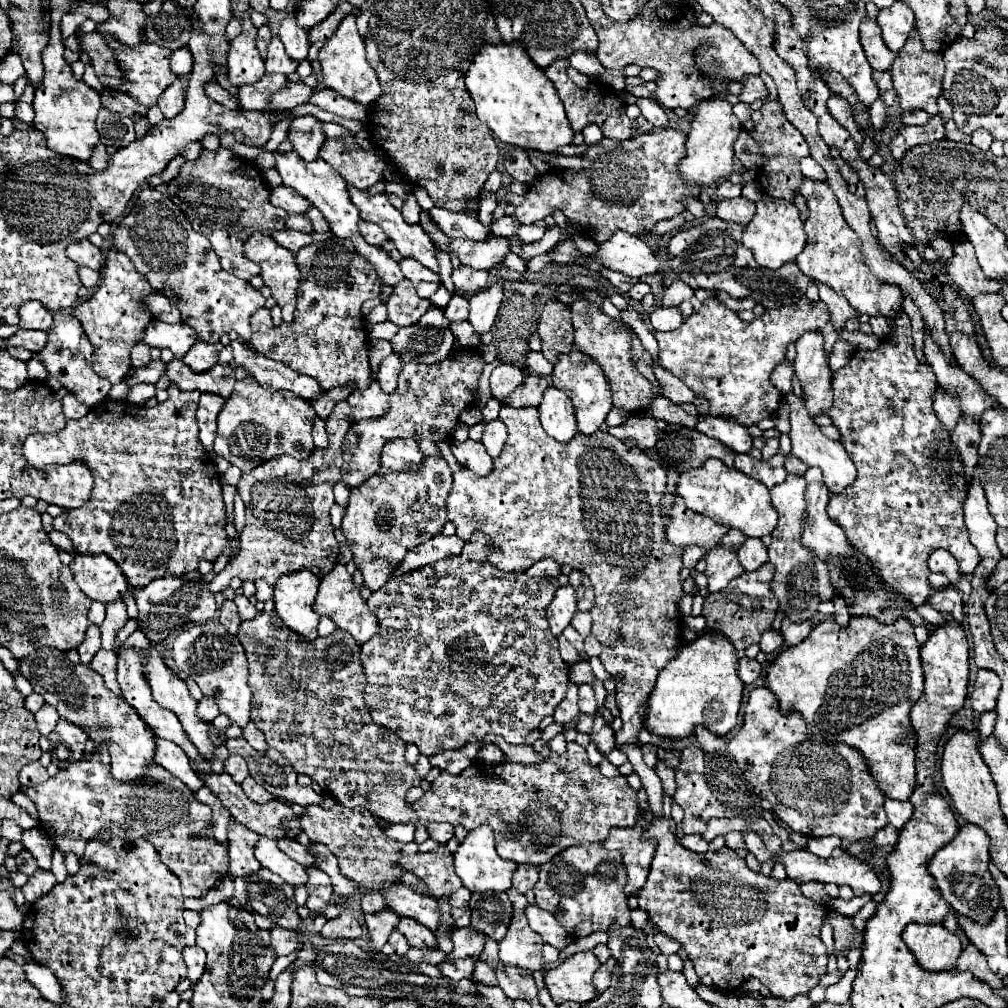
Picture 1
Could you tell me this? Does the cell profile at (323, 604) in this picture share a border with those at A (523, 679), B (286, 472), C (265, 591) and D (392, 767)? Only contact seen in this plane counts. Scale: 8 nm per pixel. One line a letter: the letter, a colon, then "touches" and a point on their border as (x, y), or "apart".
A: touches (377, 620)
B: touches (329, 571)
C: apart
D: touches (350, 635)

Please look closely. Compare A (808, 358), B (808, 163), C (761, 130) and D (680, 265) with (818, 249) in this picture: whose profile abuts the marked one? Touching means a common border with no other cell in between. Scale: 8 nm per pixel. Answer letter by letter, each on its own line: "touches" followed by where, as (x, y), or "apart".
A: apart
B: touches (814, 179)
C: touches (800, 187)
D: touches (801, 271)

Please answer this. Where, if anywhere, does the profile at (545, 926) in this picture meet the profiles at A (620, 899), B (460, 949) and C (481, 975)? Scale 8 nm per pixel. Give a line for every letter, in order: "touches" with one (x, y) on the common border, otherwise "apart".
A: touches (556, 919)
B: apart
C: apart

